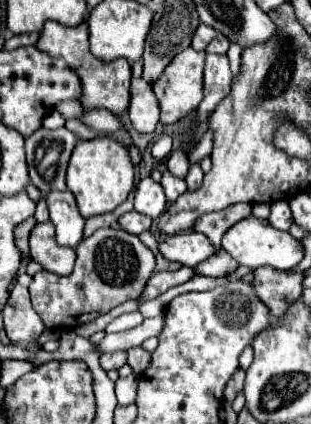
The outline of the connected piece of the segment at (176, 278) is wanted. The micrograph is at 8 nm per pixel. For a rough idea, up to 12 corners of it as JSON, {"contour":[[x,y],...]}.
{"contour":[[191,267],[151,275],[139,303],[195,277]]}

